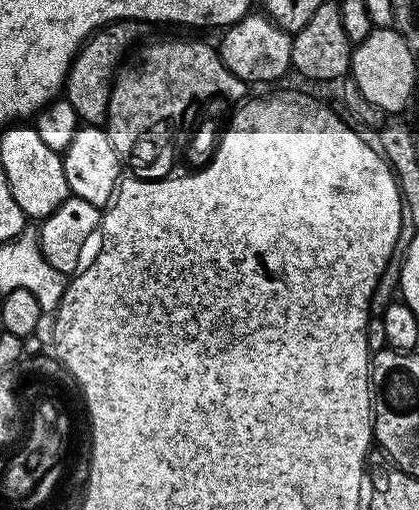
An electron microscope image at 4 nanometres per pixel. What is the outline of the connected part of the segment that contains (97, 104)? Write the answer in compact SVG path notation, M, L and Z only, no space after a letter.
M119 19L116 23L106 23L105 26L94 31L90 39L75 54L75 60L71 62L71 68L65 80L65 97L69 105L73 105L73 113L77 113L77 117L84 124L106 124L111 84L115 82L115 72L128 58L132 48L144 38L142 37L143 27L144 24L137 19Z

